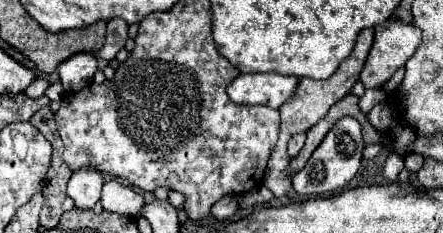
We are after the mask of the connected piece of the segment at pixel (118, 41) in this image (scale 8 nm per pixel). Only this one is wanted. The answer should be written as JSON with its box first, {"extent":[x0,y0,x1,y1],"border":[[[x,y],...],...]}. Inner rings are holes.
{"extent":[99,19,129,59],"border":[[[111,19],[107,21],[107,39],[105,39],[105,45],[103,49],[99,51],[99,57],[101,59],[115,59],[117,51],[125,47],[125,41],[127,41],[127,31],[129,31],[129,25],[123,21],[123,19]]]}

